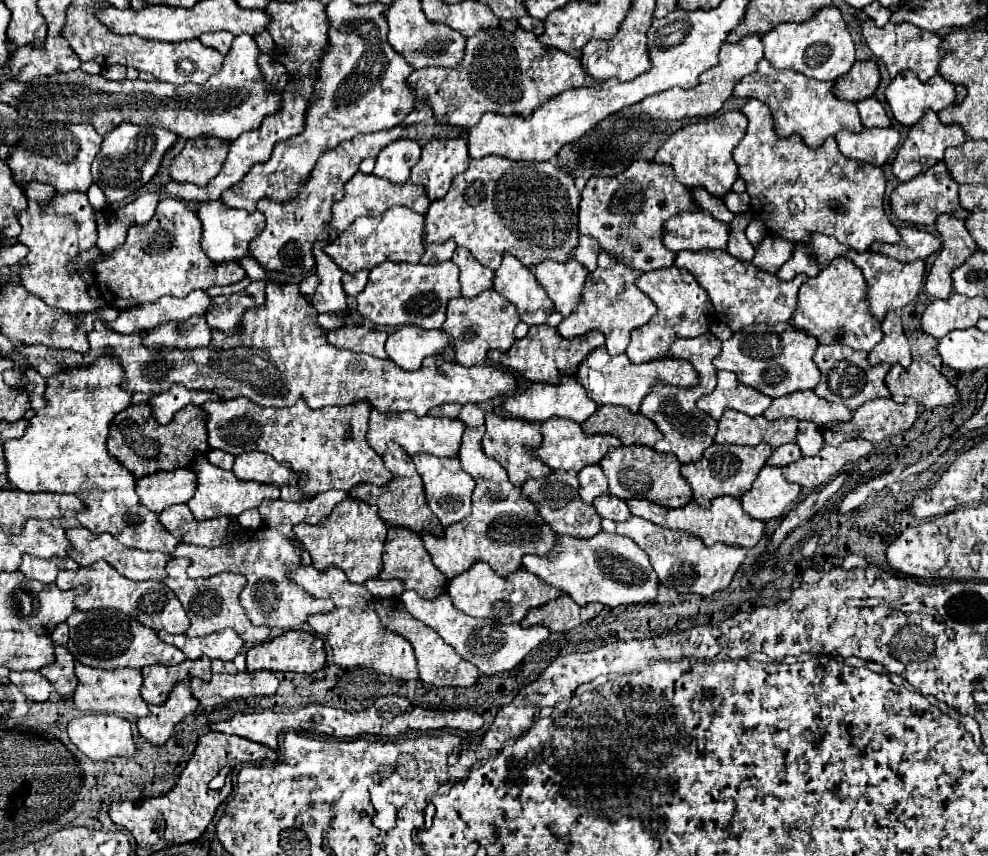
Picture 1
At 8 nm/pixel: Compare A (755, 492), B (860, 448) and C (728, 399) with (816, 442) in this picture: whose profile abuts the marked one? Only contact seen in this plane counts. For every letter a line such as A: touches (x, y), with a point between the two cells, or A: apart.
A: apart
B: touches (814, 455)
C: apart

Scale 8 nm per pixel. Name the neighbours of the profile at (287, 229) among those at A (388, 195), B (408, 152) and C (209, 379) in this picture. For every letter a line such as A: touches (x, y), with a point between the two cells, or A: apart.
A: touches (342, 197)
B: touches (386, 145)
C: touches (259, 264)

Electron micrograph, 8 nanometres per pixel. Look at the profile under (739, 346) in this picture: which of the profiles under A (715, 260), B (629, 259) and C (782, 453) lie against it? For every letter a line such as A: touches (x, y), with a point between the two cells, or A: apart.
A: touches (762, 323)
B: apart
C: apart

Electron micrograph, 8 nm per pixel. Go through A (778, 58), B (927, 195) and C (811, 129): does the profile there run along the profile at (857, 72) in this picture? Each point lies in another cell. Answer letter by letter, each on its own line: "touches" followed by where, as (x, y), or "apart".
A: touches (847, 72)
B: apart
C: touches (841, 98)

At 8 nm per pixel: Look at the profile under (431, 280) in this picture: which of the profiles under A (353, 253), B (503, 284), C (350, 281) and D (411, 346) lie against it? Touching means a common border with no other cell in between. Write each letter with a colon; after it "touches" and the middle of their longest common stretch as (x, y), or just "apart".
A: touches (394, 261)
B: apart
C: touches (366, 284)
D: touches (420, 326)

